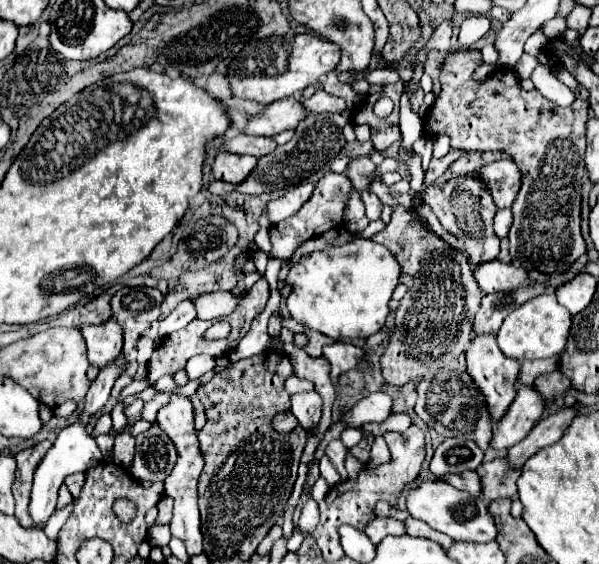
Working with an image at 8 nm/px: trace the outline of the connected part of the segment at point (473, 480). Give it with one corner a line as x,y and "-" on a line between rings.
461,472
457,476
443,476
447,484
453,484
459,490
467,490
471,496
481,496
481,482
477,472

